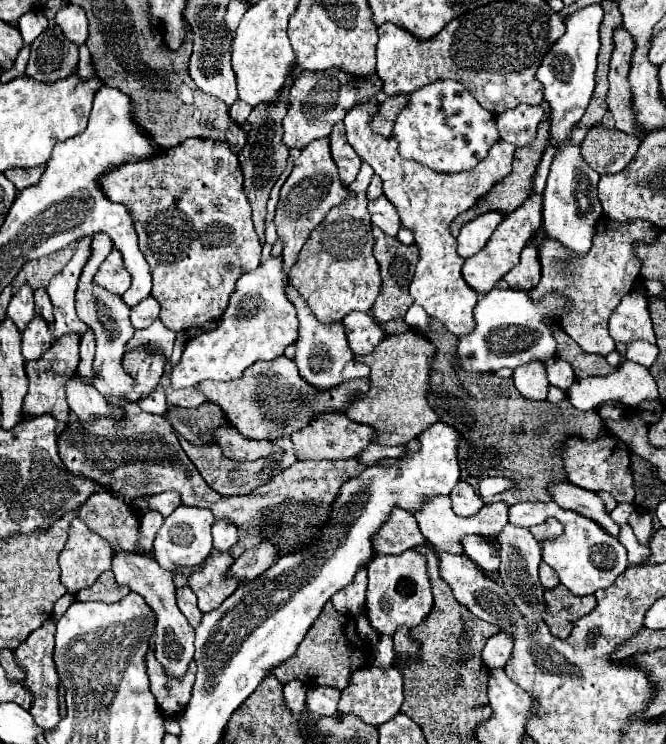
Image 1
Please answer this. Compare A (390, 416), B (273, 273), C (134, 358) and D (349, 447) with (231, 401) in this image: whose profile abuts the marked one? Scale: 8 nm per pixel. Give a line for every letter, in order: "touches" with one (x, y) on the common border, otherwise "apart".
A: touches (361, 394)
B: touches (240, 375)
C: apart
D: touches (317, 418)

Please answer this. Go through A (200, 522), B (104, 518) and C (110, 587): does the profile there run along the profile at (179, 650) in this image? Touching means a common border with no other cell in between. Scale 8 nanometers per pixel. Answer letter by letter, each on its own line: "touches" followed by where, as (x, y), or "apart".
A: touches (162, 567)
B: touches (124, 550)
C: touches (119, 582)

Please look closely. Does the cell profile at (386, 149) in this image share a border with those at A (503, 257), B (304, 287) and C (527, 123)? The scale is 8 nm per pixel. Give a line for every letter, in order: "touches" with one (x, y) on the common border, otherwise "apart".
A: touches (466, 281)
B: touches (369, 165)
C: touches (508, 142)

